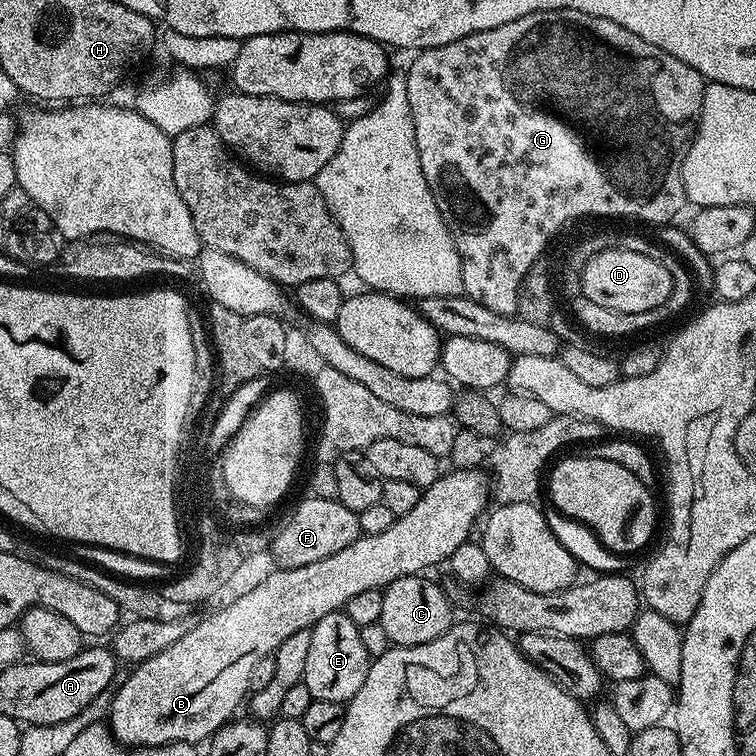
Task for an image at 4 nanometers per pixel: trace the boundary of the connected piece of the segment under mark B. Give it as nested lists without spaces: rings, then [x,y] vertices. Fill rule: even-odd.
[[[481,469],[448,470],[429,488],[423,489],[412,509],[397,516],[387,530],[382,530],[382,534],[362,534],[357,540],[350,542],[350,546],[338,550],[338,554],[330,554],[330,558],[322,558],[322,562],[310,562],[310,566],[277,567],[254,590],[238,598],[236,602],[217,607],[216,613],[209,620],[193,623],[188,632],[182,634],[178,642],[174,642],[174,646],[166,646],[162,654],[154,654],[154,658],[144,660],[129,671],[132,673],[125,678],[124,685],[115,689],[113,706],[106,719],[111,727],[112,737],[117,744],[132,750],[163,744],[196,746],[199,745],[199,740],[207,741],[237,715],[236,707],[245,703],[250,692],[250,670],[254,670],[258,658],[273,655],[276,648],[282,646],[286,638],[290,638],[290,634],[298,634],[298,630],[303,628],[311,629],[313,624],[326,618],[326,614],[341,611],[344,604],[354,598],[354,594],[371,588],[383,590],[398,578],[419,576],[427,573],[427,568],[432,568],[435,564],[443,565],[450,554],[458,550],[458,546],[469,543],[468,531],[471,530],[472,523],[485,515],[489,504],[490,480]]]

